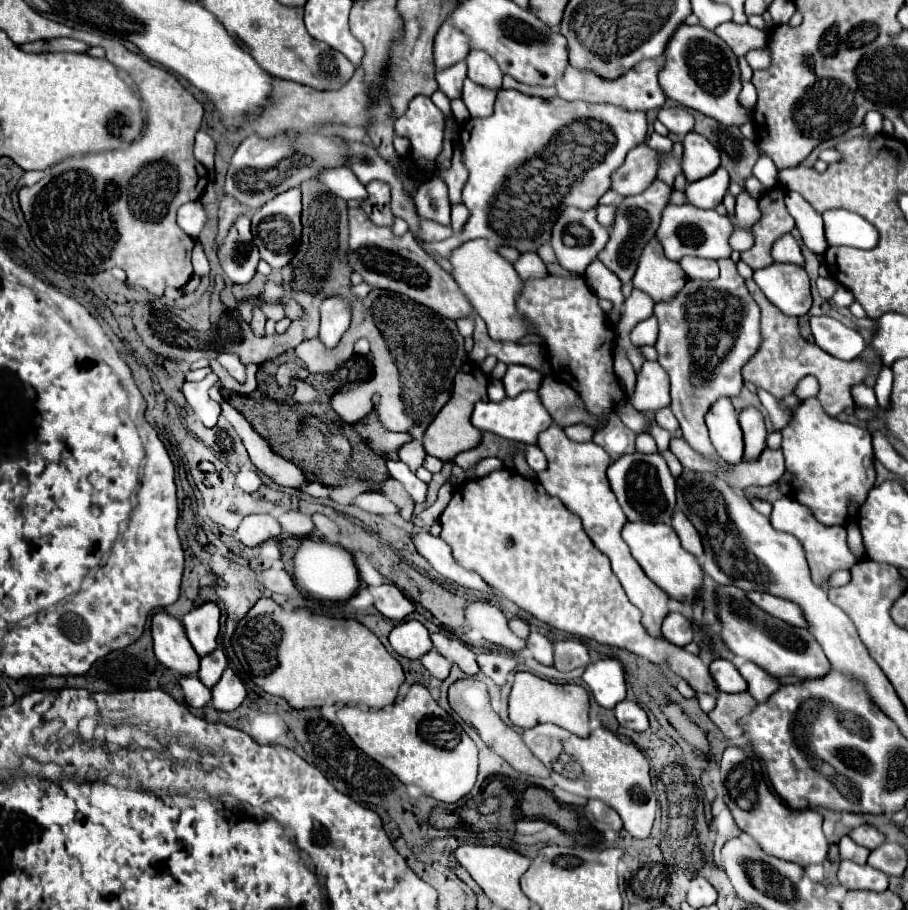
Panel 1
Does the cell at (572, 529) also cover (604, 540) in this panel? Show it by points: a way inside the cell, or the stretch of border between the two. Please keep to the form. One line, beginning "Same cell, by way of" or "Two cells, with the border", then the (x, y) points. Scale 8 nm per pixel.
Two cells, with the border (553, 495), (558, 497), (570, 511), (573, 511), (580, 518), (586, 535), (608, 557), (612, 571), (614, 571), (615, 576), (618, 578)

